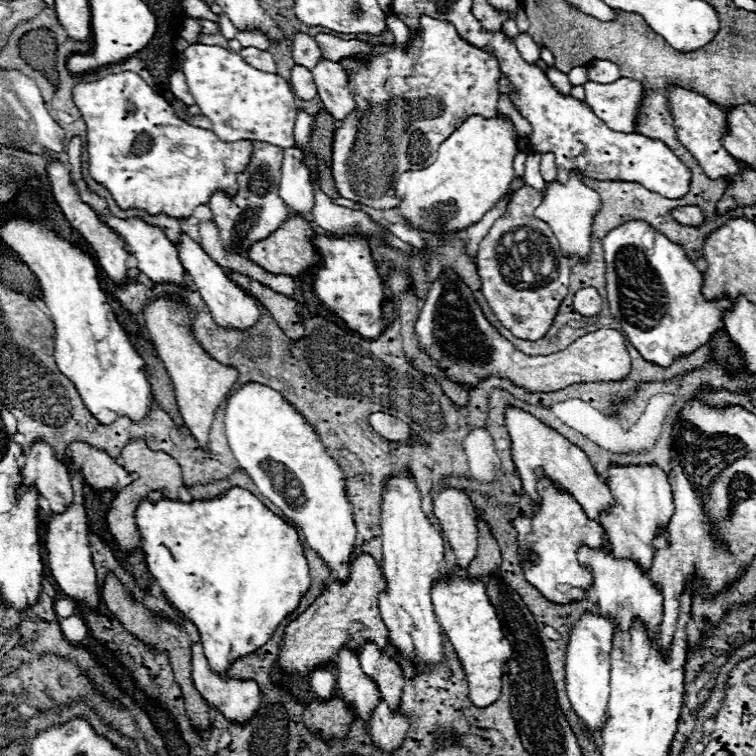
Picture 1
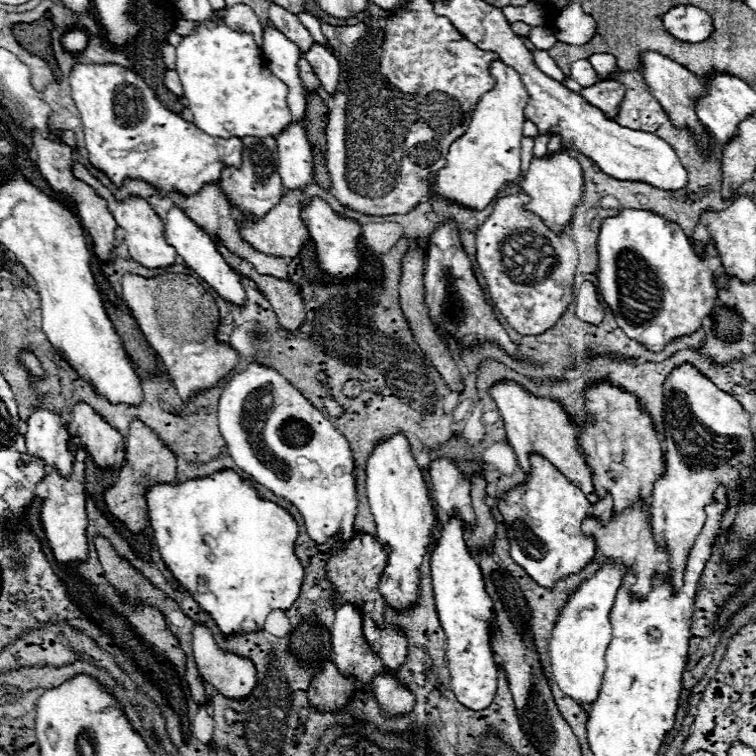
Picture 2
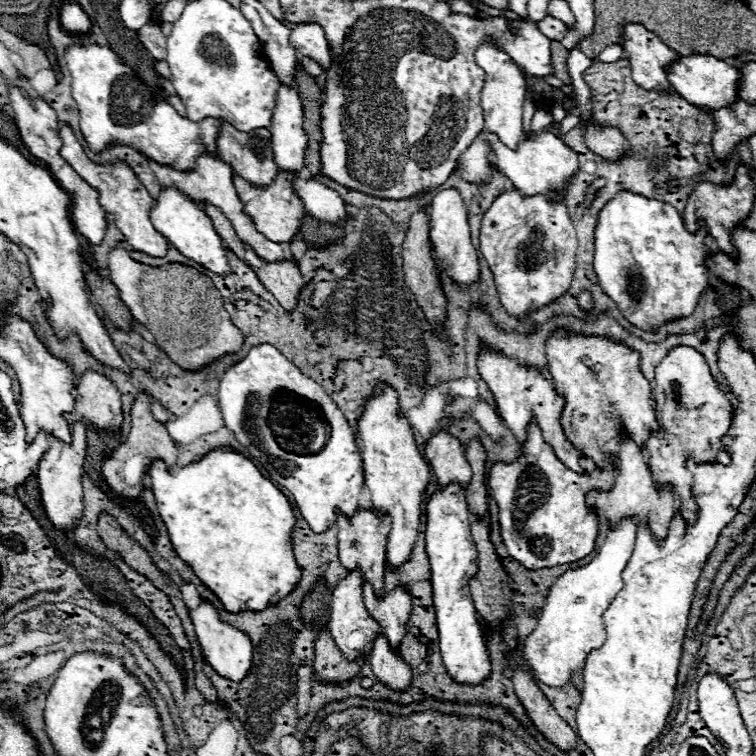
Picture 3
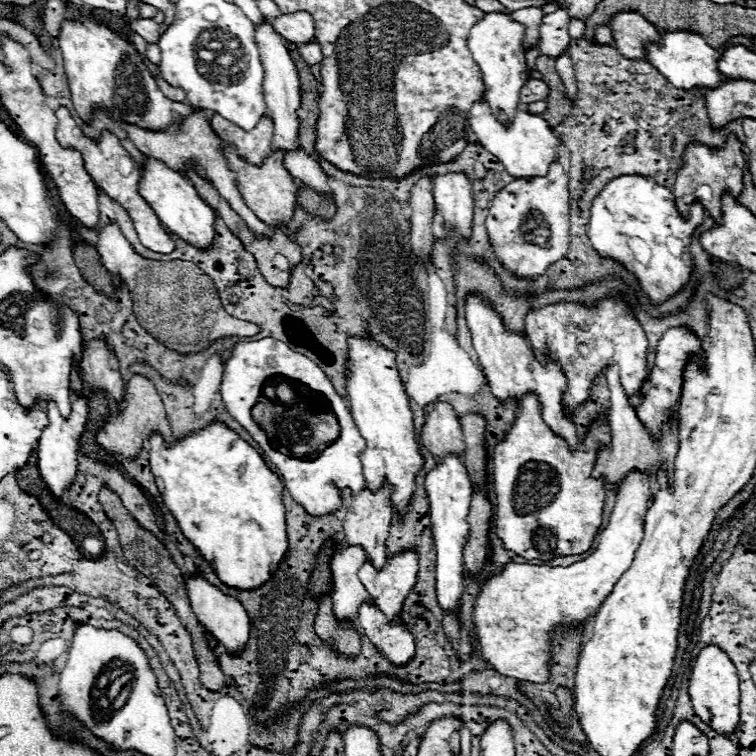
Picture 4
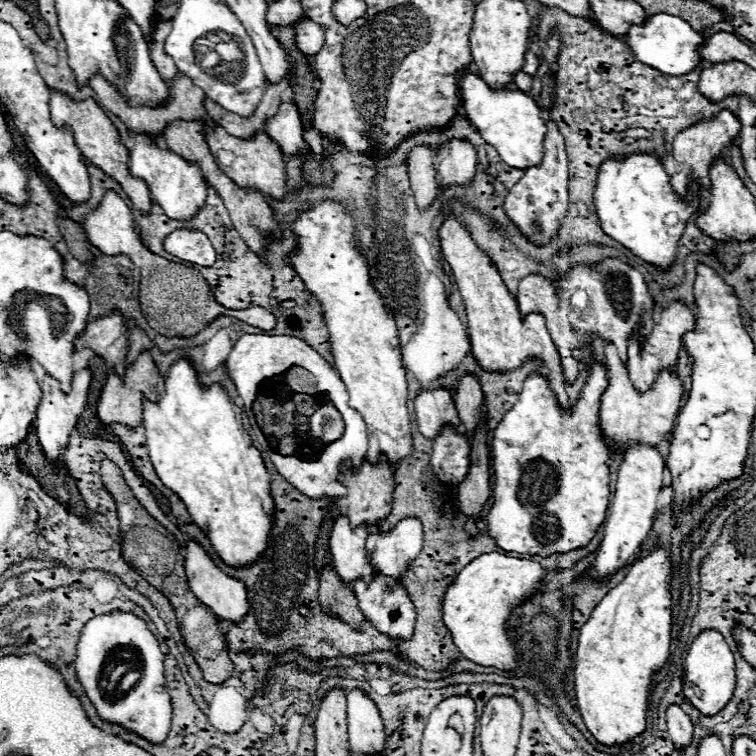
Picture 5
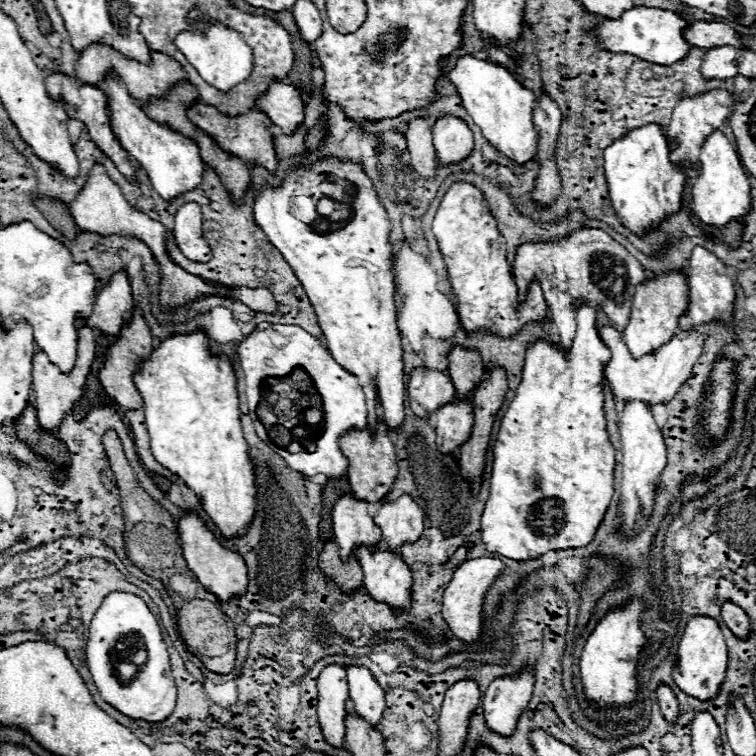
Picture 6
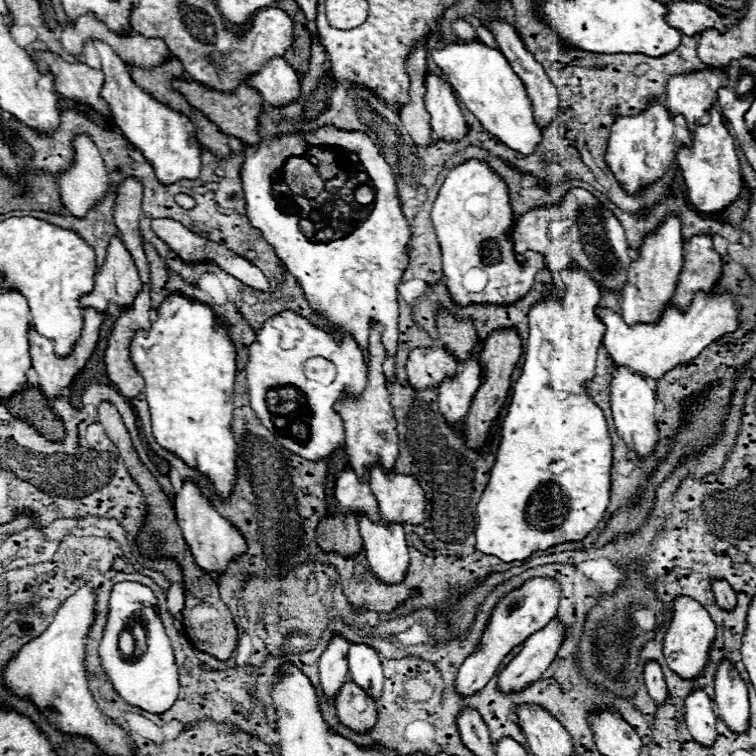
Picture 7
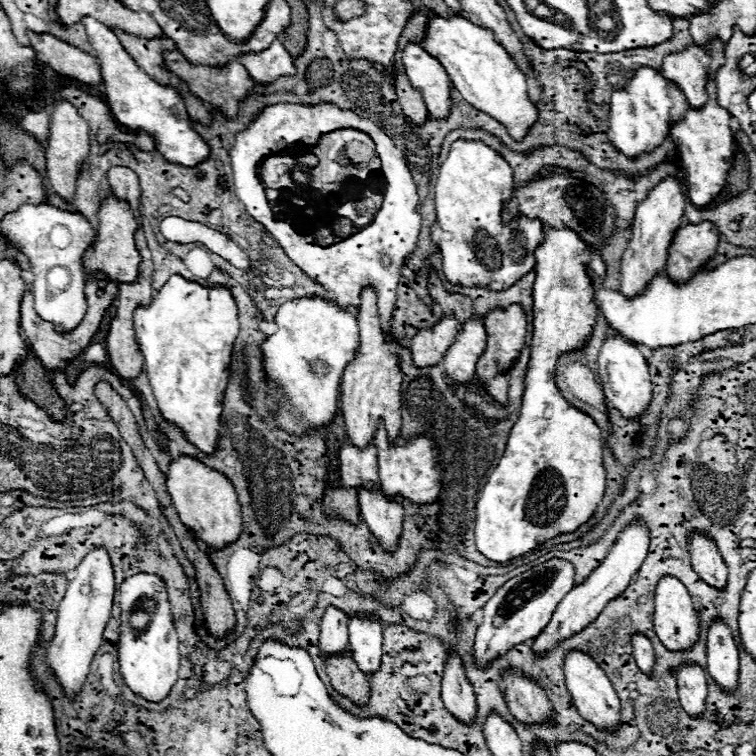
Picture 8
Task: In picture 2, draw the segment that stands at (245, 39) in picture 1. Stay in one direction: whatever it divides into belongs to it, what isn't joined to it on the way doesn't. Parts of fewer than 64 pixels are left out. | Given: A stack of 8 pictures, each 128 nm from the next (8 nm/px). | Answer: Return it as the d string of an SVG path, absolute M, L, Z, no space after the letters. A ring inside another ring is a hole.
M236 4L234 8L226 8L226 24L230 24L230 28L242 28L242 32L250 32L254 36L254 42L262 48L264 32L252 8L248 8L246 4Z

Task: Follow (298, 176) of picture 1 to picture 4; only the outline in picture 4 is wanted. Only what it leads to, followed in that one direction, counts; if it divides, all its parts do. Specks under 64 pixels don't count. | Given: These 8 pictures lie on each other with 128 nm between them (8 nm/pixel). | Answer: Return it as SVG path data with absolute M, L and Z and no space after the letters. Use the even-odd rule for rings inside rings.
M272 22L262 24L260 28L254 28L256 34L256 44L258 44L258 52L260 52L260 60L264 64L264 98L266 98L266 106L268 106L268 116L274 120L274 136L272 136L272 150L278 152L288 152L298 148L298 104L300 104L300 78L298 78L298 70L284 46L284 38L272 28Z

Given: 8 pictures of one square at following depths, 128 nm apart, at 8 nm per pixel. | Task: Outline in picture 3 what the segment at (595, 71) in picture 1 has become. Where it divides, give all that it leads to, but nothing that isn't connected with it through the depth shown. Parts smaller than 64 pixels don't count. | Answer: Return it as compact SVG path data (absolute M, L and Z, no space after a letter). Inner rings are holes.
M616 44L604 48L600 52L600 56L598 56L598 60L602 60L602 62L614 62L614 60L620 60L620 58L624 58L624 50L620 46L616 46Z

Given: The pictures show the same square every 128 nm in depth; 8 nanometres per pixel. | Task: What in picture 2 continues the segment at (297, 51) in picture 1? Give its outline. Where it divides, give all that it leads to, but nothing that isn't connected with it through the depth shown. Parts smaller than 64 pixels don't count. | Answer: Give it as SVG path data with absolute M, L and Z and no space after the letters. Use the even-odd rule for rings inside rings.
M270 4L270 12L268 12L268 14L270 14L272 24L274 24L290 42L294 42L294 44L300 48L302 56L314 46L314 40L312 40L308 28L298 20L296 14L292 14L292 12L276 6L276 4Z

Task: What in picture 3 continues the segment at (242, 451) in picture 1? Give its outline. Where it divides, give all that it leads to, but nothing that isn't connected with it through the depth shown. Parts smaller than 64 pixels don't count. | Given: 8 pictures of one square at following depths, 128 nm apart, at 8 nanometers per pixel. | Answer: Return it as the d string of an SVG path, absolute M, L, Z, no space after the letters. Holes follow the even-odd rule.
M262 344L252 348L242 362L234 364L230 370L224 372L218 388L218 408L222 412L224 426L234 432L236 440L246 450L246 454L260 464L260 468L274 484L278 484L294 498L312 532L326 532L326 528L330 528L336 522L338 512L342 512L348 518L354 516L354 512L358 510L360 494L364 490L362 458L358 452L354 432L348 426L342 412L330 400L330 396L322 390L322 386L306 378L274 346ZM290 394L312 400L312 406L320 414L322 422L330 426L328 440L324 448L316 454L298 456L282 450L274 438L274 432L268 426L272 402L280 396Z

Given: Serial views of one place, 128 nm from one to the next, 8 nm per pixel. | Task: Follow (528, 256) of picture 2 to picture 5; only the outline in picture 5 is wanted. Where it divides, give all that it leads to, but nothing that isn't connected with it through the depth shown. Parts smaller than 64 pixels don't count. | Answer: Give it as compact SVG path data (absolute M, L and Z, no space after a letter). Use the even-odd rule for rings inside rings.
M546 120L548 132L544 140L544 160L538 168L526 168L524 176L508 190L504 198L504 214L514 222L522 236L538 246L548 244L558 236L560 224L568 208L568 158L564 138L552 120Z

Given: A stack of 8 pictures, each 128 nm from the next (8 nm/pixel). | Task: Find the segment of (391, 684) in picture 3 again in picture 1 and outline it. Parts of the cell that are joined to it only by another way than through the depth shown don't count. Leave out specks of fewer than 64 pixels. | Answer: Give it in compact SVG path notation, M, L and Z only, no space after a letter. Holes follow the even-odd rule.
M380 702L368 726L372 744L384 752L394 752L400 748L410 724L406 716L402 716L400 712L390 712L386 702Z

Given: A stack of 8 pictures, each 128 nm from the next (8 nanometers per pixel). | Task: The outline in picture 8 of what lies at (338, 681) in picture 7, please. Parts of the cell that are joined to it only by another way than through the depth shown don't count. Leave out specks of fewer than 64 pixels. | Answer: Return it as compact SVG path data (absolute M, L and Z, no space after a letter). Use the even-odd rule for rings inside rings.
M332 606L322 616L320 652L324 658L348 652L348 616Z

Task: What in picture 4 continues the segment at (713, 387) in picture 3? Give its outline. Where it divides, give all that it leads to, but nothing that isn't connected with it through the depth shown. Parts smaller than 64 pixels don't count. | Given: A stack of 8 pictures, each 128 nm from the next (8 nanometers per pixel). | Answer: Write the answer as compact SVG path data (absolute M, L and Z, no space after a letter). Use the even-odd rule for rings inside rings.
M672 328L658 342L656 356L650 360L650 372L648 372L648 384L646 384L648 392L646 396L642 396L642 402L636 406L638 418L642 420L642 424L646 424L646 428L650 428L650 436L662 436L662 424L668 420L670 412L674 412L676 400L684 384L684 368L690 362L692 354L702 356L702 344L686 328Z

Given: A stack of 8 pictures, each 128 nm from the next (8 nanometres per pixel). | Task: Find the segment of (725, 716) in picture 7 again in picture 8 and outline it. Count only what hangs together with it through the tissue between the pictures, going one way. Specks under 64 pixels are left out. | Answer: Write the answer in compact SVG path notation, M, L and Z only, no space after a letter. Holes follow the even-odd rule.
M714 622L708 628L708 674L724 692L738 690L738 648L732 632L724 622Z

